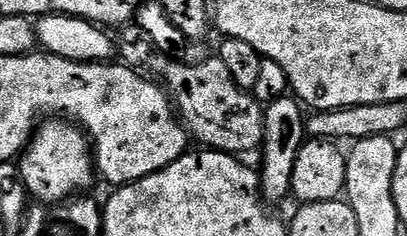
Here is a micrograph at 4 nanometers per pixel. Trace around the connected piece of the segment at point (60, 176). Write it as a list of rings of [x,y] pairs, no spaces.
[[[67,119],[45,120],[33,132],[18,164],[24,188],[40,203],[59,203],[83,194],[94,178],[94,150],[84,130]]]

